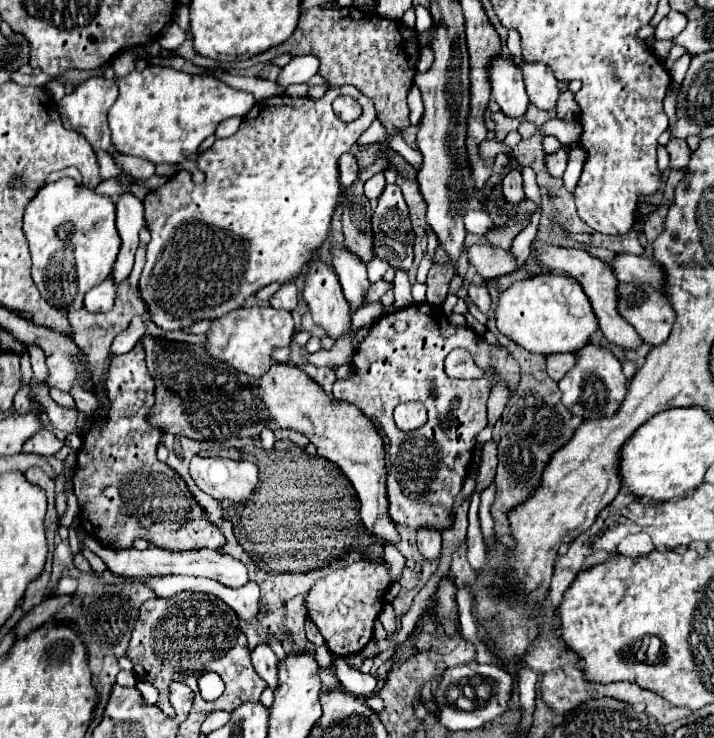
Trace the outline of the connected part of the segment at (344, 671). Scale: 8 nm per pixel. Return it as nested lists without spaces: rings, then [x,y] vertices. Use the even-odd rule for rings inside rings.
[[[337,657],[337,659],[333,661],[333,669],[337,671],[337,677],[339,677],[339,681],[343,683],[345,691],[349,691],[349,693],[353,693],[353,695],[357,695],[357,697],[361,697],[361,695],[363,695],[363,697],[371,697],[371,695],[373,695],[375,685],[377,685],[377,681],[375,681],[373,675],[361,673],[361,671],[357,671],[357,669],[351,669],[341,657]]]

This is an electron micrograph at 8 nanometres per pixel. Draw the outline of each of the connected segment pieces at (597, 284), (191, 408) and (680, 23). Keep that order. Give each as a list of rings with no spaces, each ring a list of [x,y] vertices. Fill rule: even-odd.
[[[537,245],[537,253],[539,253],[539,261],[543,265],[547,265],[549,271],[569,273],[571,277],[575,277],[583,285],[583,291],[587,291],[587,297],[591,297],[591,305],[593,305],[593,311],[595,311],[595,315],[599,319],[599,327],[601,327],[601,331],[603,331],[603,335],[605,335],[605,339],[609,343],[619,345],[625,351],[637,349],[639,345],[645,343],[639,337],[639,333],[635,331],[635,327],[631,327],[631,323],[627,323],[619,315],[619,309],[617,309],[617,303],[619,303],[619,295],[617,295],[619,281],[611,273],[611,267],[607,267],[601,259],[589,255],[583,249],[563,249],[563,247],[553,247],[553,245]]]
[[[143,335],[143,349],[145,349],[145,355],[147,355],[147,369],[149,369],[149,373],[151,373],[153,381],[155,381],[157,405],[155,405],[155,409],[151,411],[151,419],[149,419],[153,427],[159,427],[159,429],[163,429],[163,431],[167,431],[167,433],[173,433],[173,435],[183,435],[183,437],[197,439],[197,441],[217,441],[217,443],[223,443],[223,441],[233,439],[233,437],[257,437],[263,429],[273,429],[273,431],[275,431],[275,429],[293,429],[293,431],[299,431],[299,433],[303,433],[303,435],[317,447],[317,453],[319,453],[321,457],[325,457],[325,459],[329,459],[331,463],[339,465],[341,471],[343,471],[343,473],[347,475],[347,479],[351,481],[351,485],[355,487],[357,497],[359,497],[359,501],[361,501],[361,521],[363,521],[367,533],[369,533],[373,539],[377,539],[381,545],[389,545],[389,543],[391,543],[391,545],[397,545],[399,533],[397,533],[397,529],[395,529],[393,519],[389,517],[389,507],[387,507],[389,499],[387,499],[387,465],[385,465],[385,447],[383,447],[383,439],[381,439],[379,431],[375,429],[375,425],[371,423],[371,419],[367,419],[355,405],[345,403],[345,401],[337,401],[335,397],[327,395],[327,393],[325,393],[303,369],[299,369],[299,367],[295,367],[295,365],[291,365],[291,363],[273,363],[271,369],[269,369],[265,375],[253,377],[253,375],[247,375],[247,373],[241,373],[241,371],[229,367],[229,365],[227,365],[225,361],[221,361],[221,359],[211,357],[209,351],[207,351],[207,347],[201,345],[201,343],[175,343],[175,341],[155,339],[153,335]]]
[[[669,11],[663,21],[657,25],[657,31],[655,31],[655,37],[657,39],[675,39],[685,27],[687,27],[687,17],[685,13],[679,13],[679,11]]]

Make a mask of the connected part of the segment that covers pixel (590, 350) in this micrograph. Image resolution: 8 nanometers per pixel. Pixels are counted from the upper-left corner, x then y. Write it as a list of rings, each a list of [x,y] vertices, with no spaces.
[[[589,343],[587,347],[583,347],[583,351],[577,353],[577,367],[573,367],[559,381],[559,389],[563,393],[561,403],[575,417],[579,417],[583,421],[609,419],[619,411],[619,407],[621,407],[621,403],[623,403],[623,399],[627,395],[627,379],[621,373],[619,359],[611,351]]]

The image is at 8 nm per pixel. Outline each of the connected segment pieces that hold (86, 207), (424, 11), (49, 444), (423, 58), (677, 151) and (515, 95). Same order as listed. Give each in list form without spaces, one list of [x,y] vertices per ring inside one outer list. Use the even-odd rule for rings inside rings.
[[[63,177],[55,183],[47,183],[39,189],[39,195],[35,195],[29,205],[25,207],[25,215],[23,215],[23,233],[27,237],[29,249],[31,249],[31,257],[33,257],[33,281],[39,289],[39,293],[43,295],[43,299],[67,313],[71,309],[81,309],[83,307],[83,297],[89,289],[93,289],[95,285],[103,283],[109,275],[111,269],[117,261],[119,255],[119,247],[121,247],[121,239],[115,227],[115,205],[109,197],[97,195],[91,189],[77,185],[73,179]]]
[[[415,5],[415,13],[417,13],[417,31],[425,31],[433,25],[433,17],[431,17],[431,11],[423,5]]]
[[[39,431],[35,437],[25,441],[23,451],[51,457],[51,455],[57,455],[61,451],[61,447],[63,447],[63,443],[55,437],[55,433],[51,433],[51,431]]]
[[[421,47],[421,55],[419,55],[419,65],[417,69],[419,71],[427,71],[431,65],[433,65],[433,59],[435,59],[435,53],[431,47]]]
[[[671,139],[667,143],[667,151],[669,151],[669,157],[671,157],[671,167],[673,169],[681,169],[681,167],[687,167],[689,159],[691,159],[691,149],[687,145],[685,139]]]
[[[501,53],[491,57],[487,73],[491,83],[491,97],[501,107],[501,111],[509,117],[523,115],[529,105],[529,95],[525,91],[523,71],[513,61],[513,57],[503,57]]]

